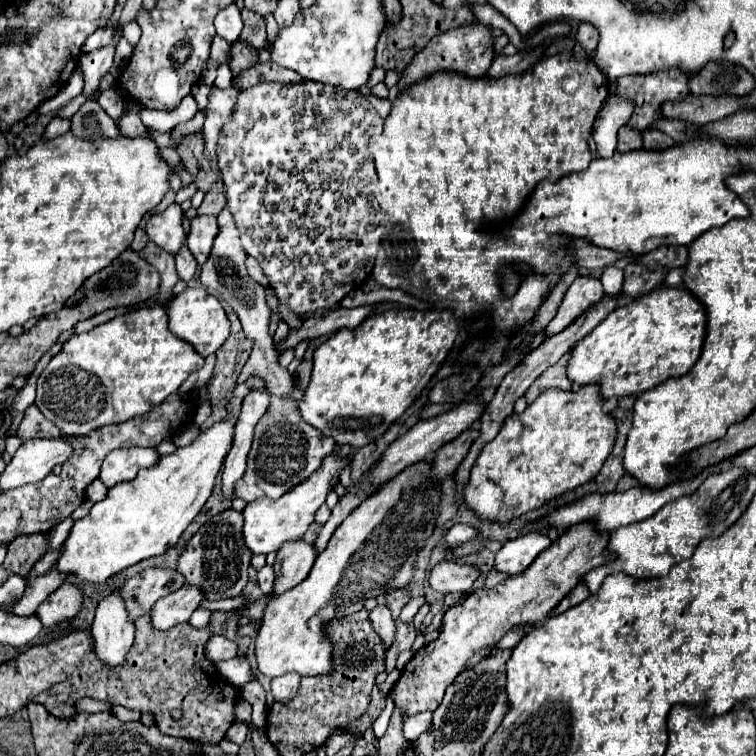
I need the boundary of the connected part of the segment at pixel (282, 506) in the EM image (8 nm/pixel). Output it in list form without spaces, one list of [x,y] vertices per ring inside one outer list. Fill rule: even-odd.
[[[332,452],[322,462],[322,468],[318,472],[314,472],[314,476],[310,476],[310,480],[298,484],[298,488],[292,488],[278,500],[250,502],[242,512],[244,514],[244,542],[250,548],[250,552],[252,554],[270,554],[270,552],[278,552],[278,548],[282,548],[282,544],[286,544],[286,542],[302,540],[308,526],[314,522],[316,510],[324,504],[326,494],[338,484],[340,470],[348,462],[350,462],[348,458],[342,460],[338,456],[338,452]]]

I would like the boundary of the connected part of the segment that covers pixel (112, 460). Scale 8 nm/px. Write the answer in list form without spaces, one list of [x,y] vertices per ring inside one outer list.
[[[156,448],[114,450],[106,456],[100,478],[108,488],[118,482],[130,482],[142,468],[152,468],[152,464],[158,464],[158,458],[160,454],[156,452]]]

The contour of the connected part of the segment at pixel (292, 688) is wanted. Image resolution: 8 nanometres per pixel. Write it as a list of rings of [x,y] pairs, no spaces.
[[[284,674],[272,680],[272,696],[276,702],[290,702],[296,696],[300,684],[300,676],[298,674]]]

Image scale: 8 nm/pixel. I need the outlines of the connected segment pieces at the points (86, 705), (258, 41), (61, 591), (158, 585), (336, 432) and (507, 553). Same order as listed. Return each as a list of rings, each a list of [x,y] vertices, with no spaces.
[[[80,698],[74,702],[74,710],[78,714],[82,712],[100,712],[100,710],[111,710],[113,704],[104,701],[92,700],[92,698]]]
[[[242,8],[242,20],[244,20],[244,30],[242,30],[240,38],[246,40],[248,44],[252,44],[254,48],[266,46],[266,22],[264,22],[264,18],[248,8]]]
[[[62,584],[54,594],[48,596],[44,604],[38,606],[36,616],[44,628],[56,628],[60,622],[70,620],[78,614],[82,604],[82,594],[74,584]]]
[[[146,568],[140,574],[126,580],[120,588],[120,596],[124,598],[126,612],[134,622],[138,616],[150,612],[160,596],[168,596],[184,586],[184,578],[176,570],[164,568]]]
[[[414,308],[376,312],[368,316],[358,328],[332,334],[314,350],[312,378],[304,390],[298,410],[308,424],[326,436],[332,436],[336,444],[350,444],[354,450],[362,448],[380,438],[388,426],[404,414],[404,410],[414,402],[414,398],[422,392],[438,366],[444,362],[450,348],[454,346],[456,336],[458,322],[448,310],[440,310],[436,316],[428,316],[428,310]]]
[[[530,532],[524,536],[518,536],[514,540],[508,540],[494,558],[494,568],[498,572],[504,572],[508,576],[520,574],[524,572],[534,558],[546,550],[550,546],[550,538],[546,534],[538,534],[538,532]]]

